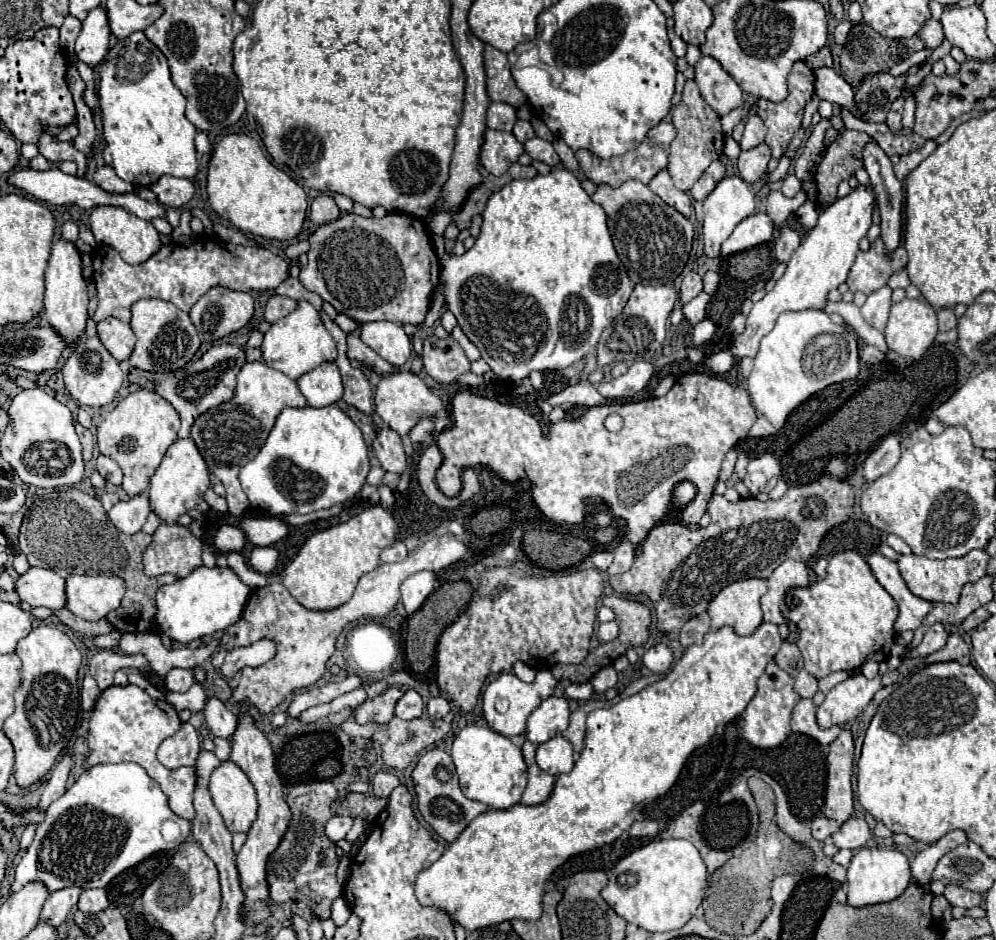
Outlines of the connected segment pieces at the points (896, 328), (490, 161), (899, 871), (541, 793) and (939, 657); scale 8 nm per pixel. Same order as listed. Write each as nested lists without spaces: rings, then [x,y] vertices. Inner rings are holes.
[[[903,299],[891,305],[885,339],[891,351],[909,359],[923,359],[937,335],[935,309],[923,299]]]
[[[485,131],[485,143],[481,149],[481,163],[493,175],[503,175],[523,153],[523,145],[505,131]]]
[[[859,849],[847,867],[847,903],[851,907],[865,907],[897,899],[911,883],[911,869],[907,857],[897,849]]]
[[[531,741],[523,743],[523,757],[525,757],[525,763],[527,763],[527,775],[529,775],[525,793],[521,797],[523,805],[539,805],[539,803],[543,803],[551,795],[553,783],[555,783],[553,775],[545,773],[545,771],[541,771],[537,767],[535,749],[537,749],[537,745],[533,745]]]
[[[951,633],[951,635],[949,635],[949,639],[947,639],[947,643],[945,643],[945,647],[943,647],[943,649],[939,649],[939,651],[935,651],[933,655],[925,657],[925,659],[923,659],[923,663],[921,663],[921,665],[917,665],[917,669],[915,669],[915,671],[919,671],[921,667],[925,667],[925,665],[929,665],[929,663],[949,661],[949,659],[959,661],[959,663],[965,663],[965,665],[967,665],[967,663],[971,663],[971,649],[969,649],[967,641],[965,641],[959,633]]]

